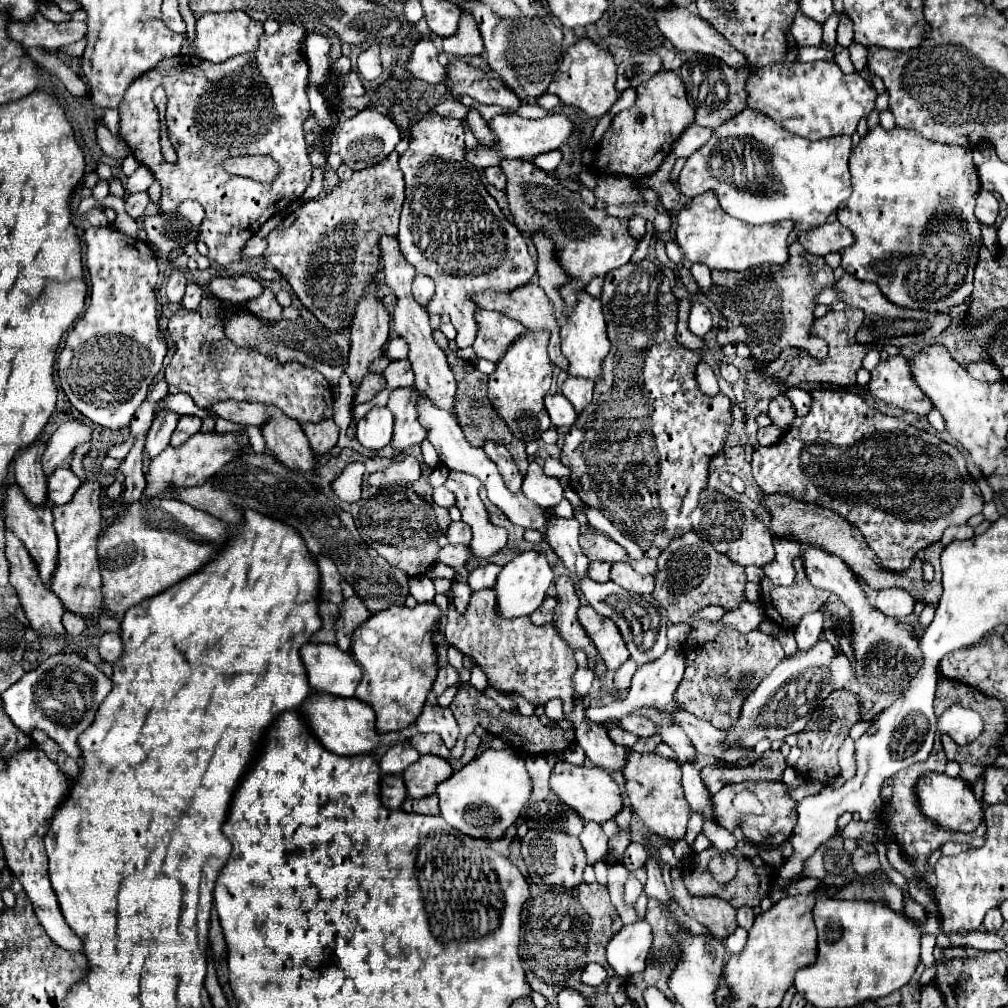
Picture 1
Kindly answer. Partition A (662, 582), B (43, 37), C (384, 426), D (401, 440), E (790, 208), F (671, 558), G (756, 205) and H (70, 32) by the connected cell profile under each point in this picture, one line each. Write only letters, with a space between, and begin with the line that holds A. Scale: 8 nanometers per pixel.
A F
B H
C
D
E G

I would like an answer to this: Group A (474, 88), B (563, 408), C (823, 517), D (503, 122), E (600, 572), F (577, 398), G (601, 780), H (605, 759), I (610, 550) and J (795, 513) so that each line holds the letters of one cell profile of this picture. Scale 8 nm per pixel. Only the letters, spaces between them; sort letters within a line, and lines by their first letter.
A
B
C J
D
E
F
G
H
I

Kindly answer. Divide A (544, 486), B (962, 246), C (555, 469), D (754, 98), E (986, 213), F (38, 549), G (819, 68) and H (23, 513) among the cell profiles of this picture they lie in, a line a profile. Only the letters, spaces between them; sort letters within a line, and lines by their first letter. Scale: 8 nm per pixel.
A
B
C
D G
E
F H

